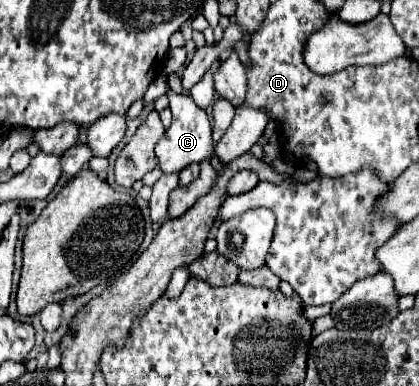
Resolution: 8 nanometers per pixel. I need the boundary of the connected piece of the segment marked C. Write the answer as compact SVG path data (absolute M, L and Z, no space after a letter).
M171 89L166 95L171 101L173 123L155 145L155 157L163 173L179 173L183 167L191 163L201 163L203 159L211 157L211 121L207 113L201 107L197 107L189 95L179 95Z

